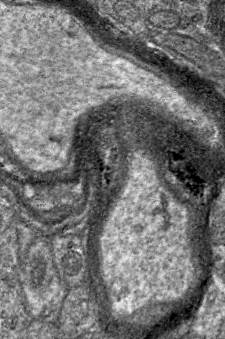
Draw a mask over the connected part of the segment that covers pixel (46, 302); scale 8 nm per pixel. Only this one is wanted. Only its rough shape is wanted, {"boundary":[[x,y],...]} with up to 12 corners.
{"boundary":[[37,236],[20,266],[30,318],[57,323],[69,288],[49,238]]}

